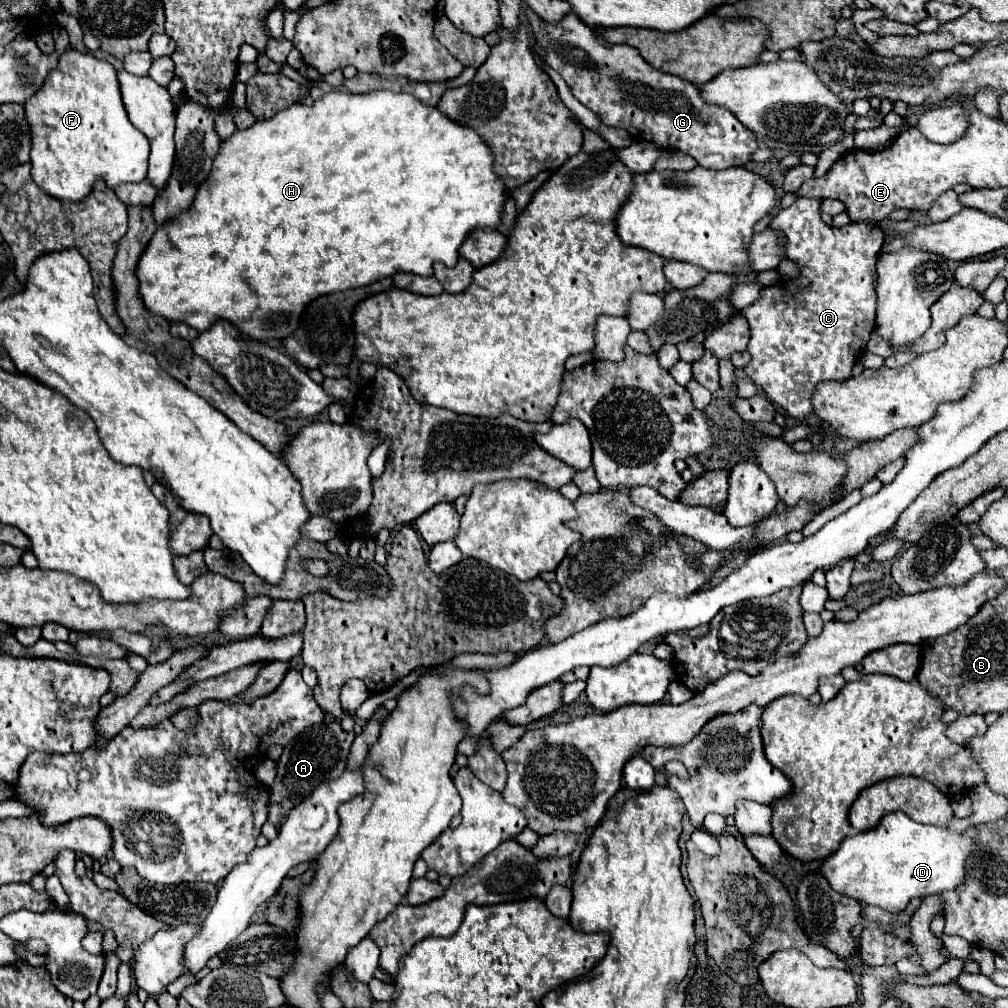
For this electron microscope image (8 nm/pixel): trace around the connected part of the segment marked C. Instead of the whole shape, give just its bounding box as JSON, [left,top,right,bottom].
[743,198,885,420]

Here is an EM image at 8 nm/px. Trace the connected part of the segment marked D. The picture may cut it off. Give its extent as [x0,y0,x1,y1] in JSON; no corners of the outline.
[819,812,973,914]

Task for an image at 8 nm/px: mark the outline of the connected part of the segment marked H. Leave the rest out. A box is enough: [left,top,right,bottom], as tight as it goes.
[137,90,505,342]

